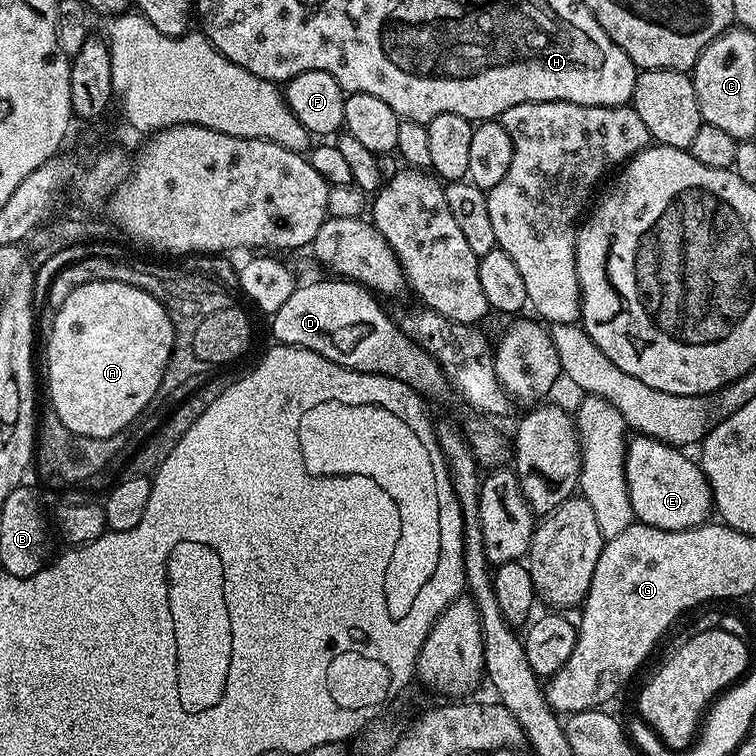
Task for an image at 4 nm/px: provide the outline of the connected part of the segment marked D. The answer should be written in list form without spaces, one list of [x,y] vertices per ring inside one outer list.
[[[347,278],[331,279],[316,280],[313,284],[301,283],[294,290],[294,294],[290,294],[290,298],[286,298],[286,302],[282,302],[282,306],[278,306],[278,310],[271,313],[272,336],[276,339],[273,341],[277,345],[289,344],[292,348],[305,348],[338,366],[355,372],[375,372],[377,376],[389,376],[392,380],[401,380],[403,384],[410,386],[429,401],[440,400],[450,392],[449,380],[438,366],[438,362],[434,362],[434,358],[430,358],[430,354],[426,354],[422,346],[418,346],[396,325],[390,312],[388,316],[387,310],[375,300],[377,297],[373,289]]]

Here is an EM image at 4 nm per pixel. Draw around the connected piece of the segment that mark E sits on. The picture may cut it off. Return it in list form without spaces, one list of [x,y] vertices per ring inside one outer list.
[[[633,435],[627,441],[625,450],[626,486],[629,487],[630,505],[635,519],[641,524],[649,524],[667,532],[677,532],[687,528],[698,528],[713,515],[712,491],[704,472],[695,459],[688,457],[687,451],[672,448],[649,436]]]

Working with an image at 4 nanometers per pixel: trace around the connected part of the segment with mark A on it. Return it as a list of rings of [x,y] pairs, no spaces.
[[[90,282],[78,286],[78,290],[74,290],[74,294],[70,294],[66,302],[62,302],[62,306],[51,319],[52,329],[48,332],[48,396],[52,399],[51,411],[62,422],[62,426],[66,426],[66,430],[79,436],[102,438],[107,441],[111,441],[112,436],[119,437],[123,428],[134,422],[138,414],[152,402],[158,390],[158,382],[162,382],[162,374],[166,370],[174,346],[174,329],[168,312],[162,306],[162,302],[158,302],[158,298],[146,294],[146,290],[138,286],[126,286],[122,282]]]

